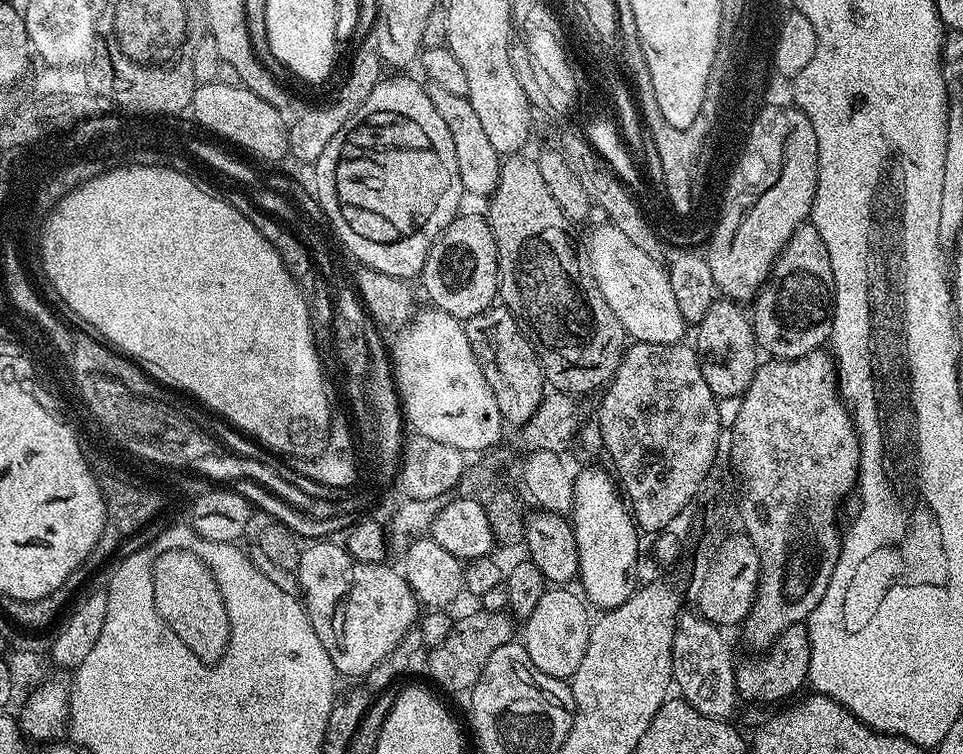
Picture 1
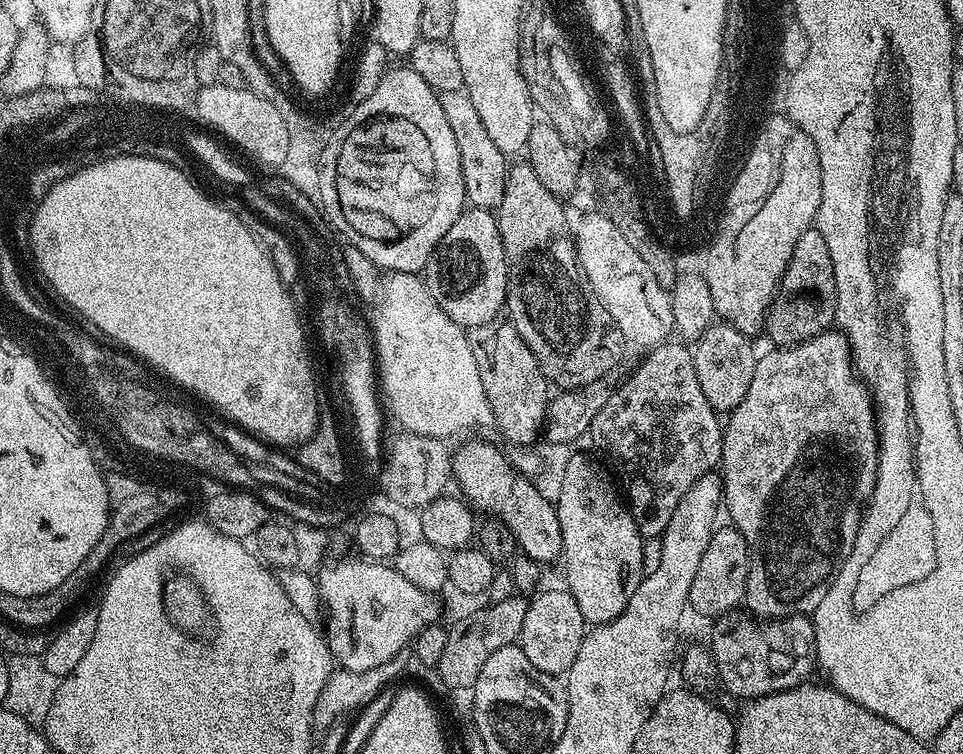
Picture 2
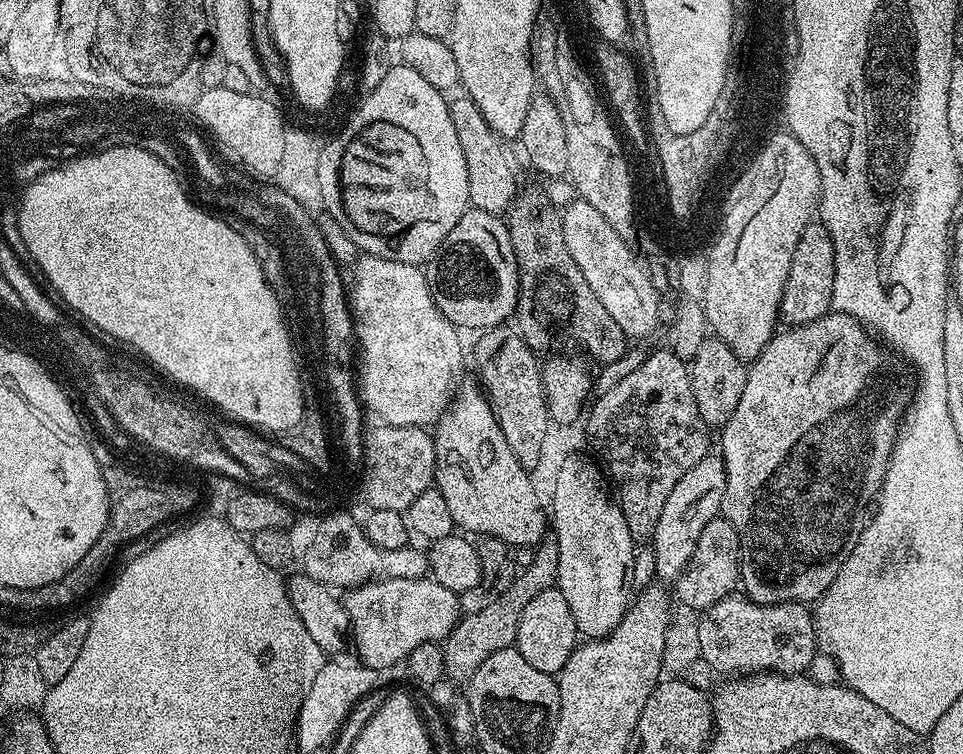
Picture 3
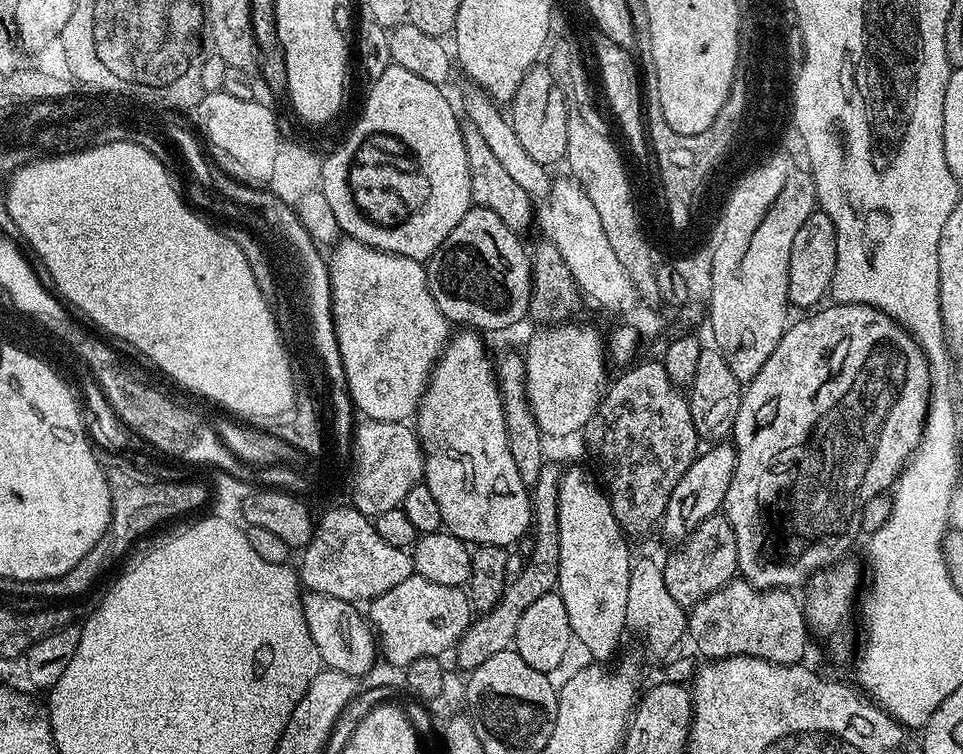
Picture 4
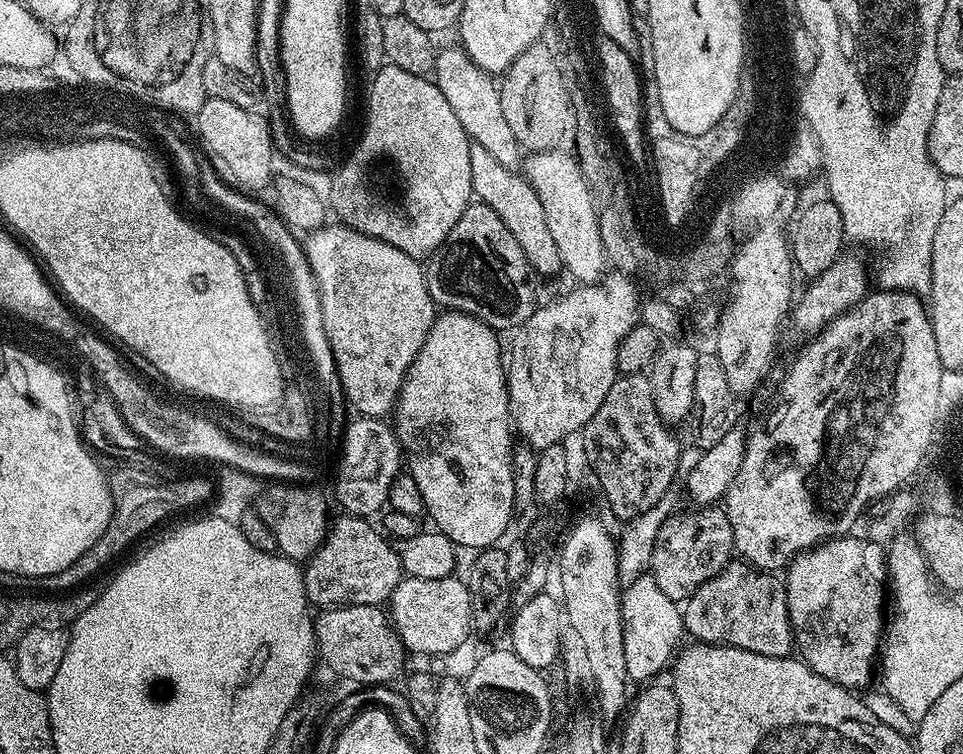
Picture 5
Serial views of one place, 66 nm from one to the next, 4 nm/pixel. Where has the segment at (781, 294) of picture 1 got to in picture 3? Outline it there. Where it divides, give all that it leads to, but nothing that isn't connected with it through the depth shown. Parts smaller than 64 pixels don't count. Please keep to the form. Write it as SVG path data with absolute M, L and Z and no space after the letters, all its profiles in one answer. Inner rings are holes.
M819 222L808 224L806 230L802 230L802 238L798 238L798 246L790 262L790 274L780 303L783 323L788 326L809 324L833 311L835 273L834 242L830 242L826 226Z

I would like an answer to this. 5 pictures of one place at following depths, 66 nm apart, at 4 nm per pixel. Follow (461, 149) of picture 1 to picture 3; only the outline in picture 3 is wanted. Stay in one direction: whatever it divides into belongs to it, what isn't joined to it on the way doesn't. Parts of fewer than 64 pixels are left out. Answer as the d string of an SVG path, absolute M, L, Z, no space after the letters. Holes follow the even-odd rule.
M460 94L456 101L453 99L448 109L454 122L454 130L458 130L462 155L466 157L466 178L470 182L469 205L486 214L503 217L517 199L518 187L516 188L516 176L512 173L512 164L504 153L505 145L501 137L496 135L490 122L482 118L482 110L478 110L478 106L466 94Z

